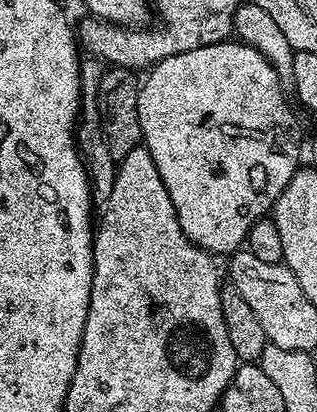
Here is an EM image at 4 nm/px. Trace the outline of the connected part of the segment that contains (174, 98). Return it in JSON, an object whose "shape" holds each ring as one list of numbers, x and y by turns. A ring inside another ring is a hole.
{"shape":[[238,39,202,45,193,51,185,51,181,55,166,57,164,61,151,66,149,72,142,78,137,99,137,115,141,119,141,131,143,132,142,144,149,151,153,163,157,163,157,175,161,175,161,183,165,183,165,191,169,191,169,199,173,199,173,207,177,211,181,231,185,231,188,239,206,253,230,255,236,252,246,242,249,227,253,227,253,223,257,223,274,210,275,201,281,195,281,191,285,191,285,187,301,167,299,121,295,118,295,113,291,110,283,89,285,89,284,82,279,80,277,71,267,62,265,55]]}

